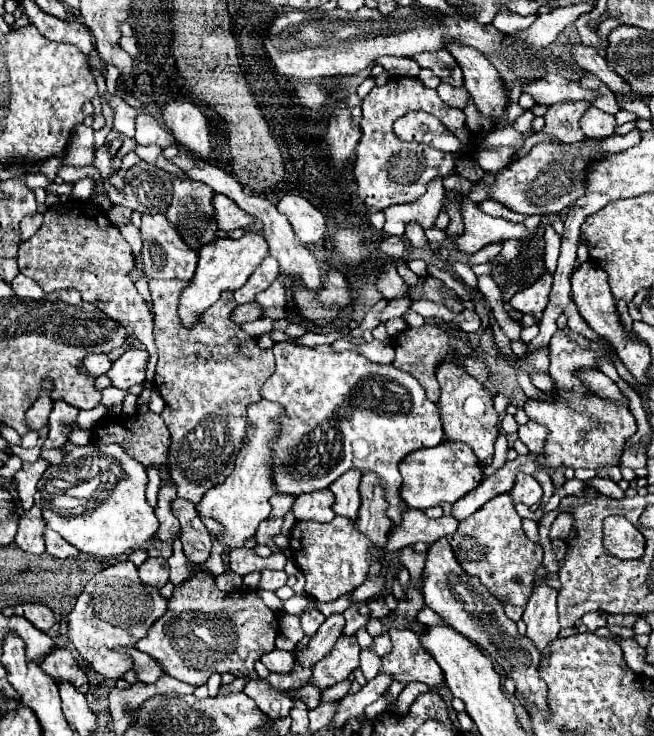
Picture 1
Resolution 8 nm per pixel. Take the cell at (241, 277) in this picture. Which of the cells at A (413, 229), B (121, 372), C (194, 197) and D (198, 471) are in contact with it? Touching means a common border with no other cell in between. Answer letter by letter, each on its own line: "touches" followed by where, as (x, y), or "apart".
A: apart
B: apart
C: touches (207, 243)
D: touches (202, 314)

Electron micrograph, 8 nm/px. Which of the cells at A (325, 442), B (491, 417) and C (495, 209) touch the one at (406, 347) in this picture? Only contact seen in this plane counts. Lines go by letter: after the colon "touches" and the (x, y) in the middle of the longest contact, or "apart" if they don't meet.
A: touches (414, 377)
B: touches (441, 362)
C: apart

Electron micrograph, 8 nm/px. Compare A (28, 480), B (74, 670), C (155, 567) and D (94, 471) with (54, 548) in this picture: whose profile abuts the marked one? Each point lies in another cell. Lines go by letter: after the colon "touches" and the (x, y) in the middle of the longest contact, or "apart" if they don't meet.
A: apart
B: apart
C: apart
D: touches (65, 539)

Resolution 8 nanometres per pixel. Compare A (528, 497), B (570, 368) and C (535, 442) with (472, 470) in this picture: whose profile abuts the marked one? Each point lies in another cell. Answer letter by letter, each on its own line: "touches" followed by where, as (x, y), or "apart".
A: apart
B: touches (468, 492)
C: apart

